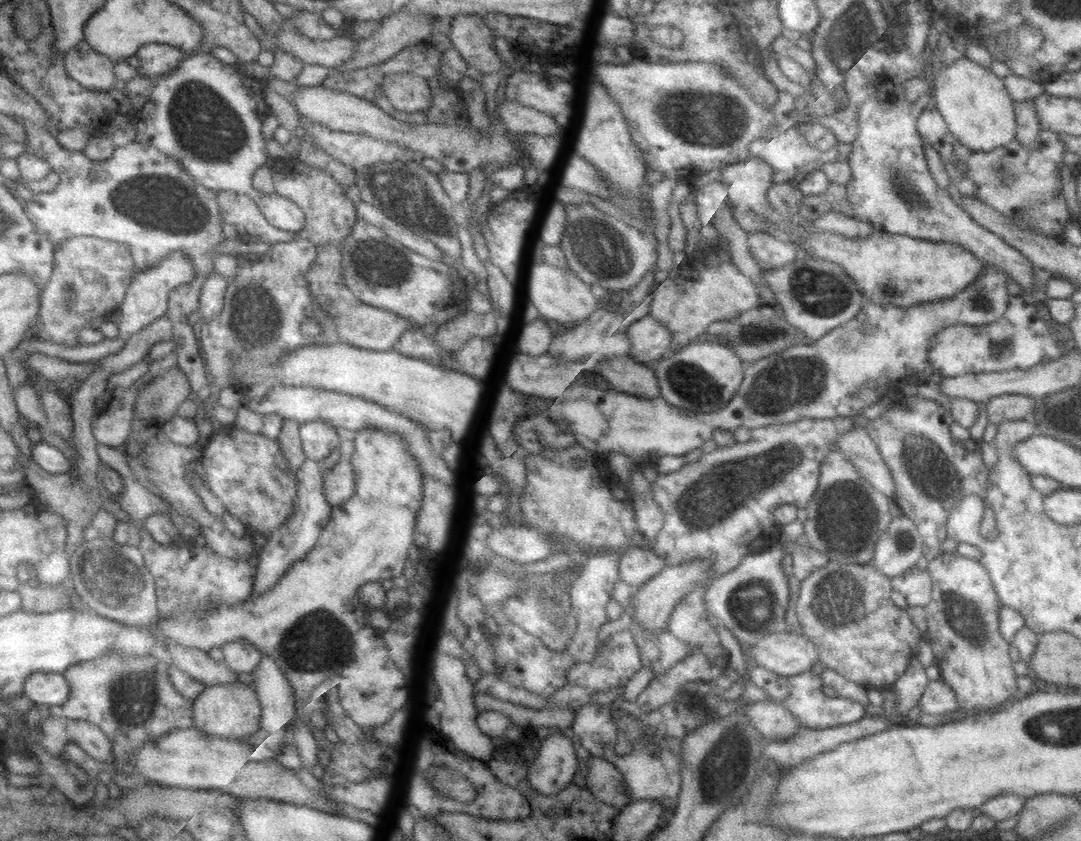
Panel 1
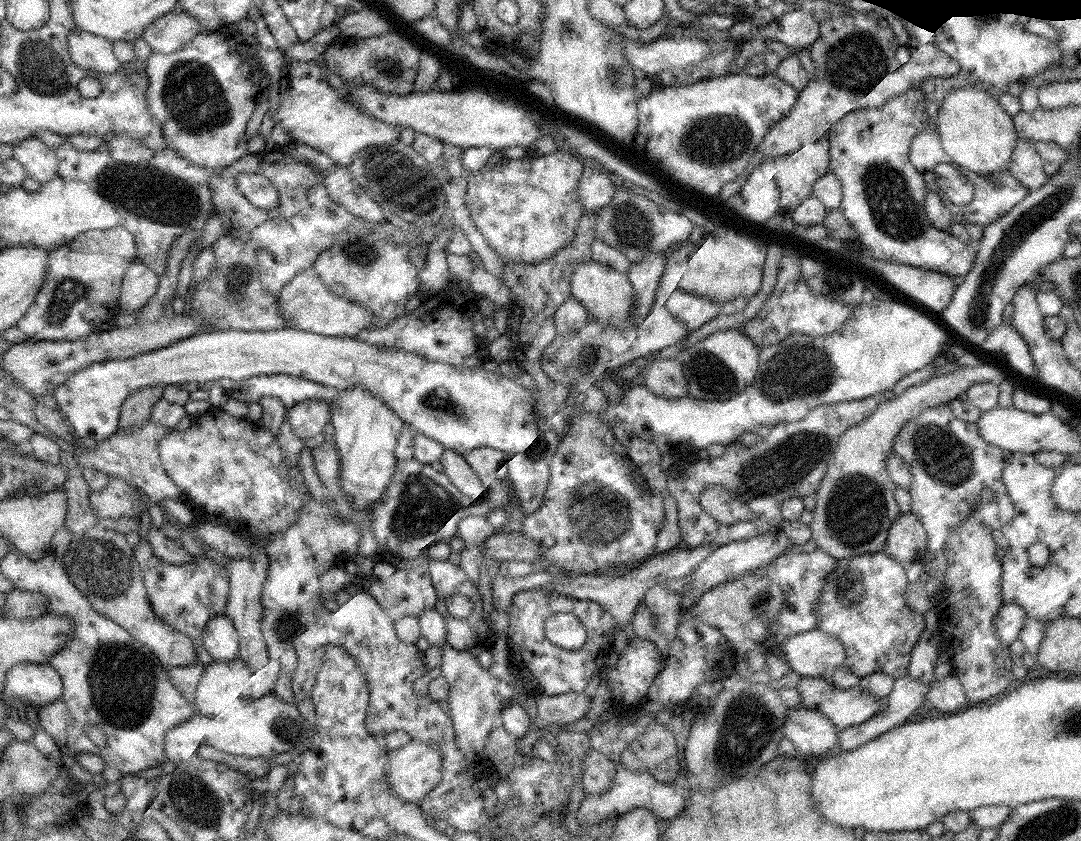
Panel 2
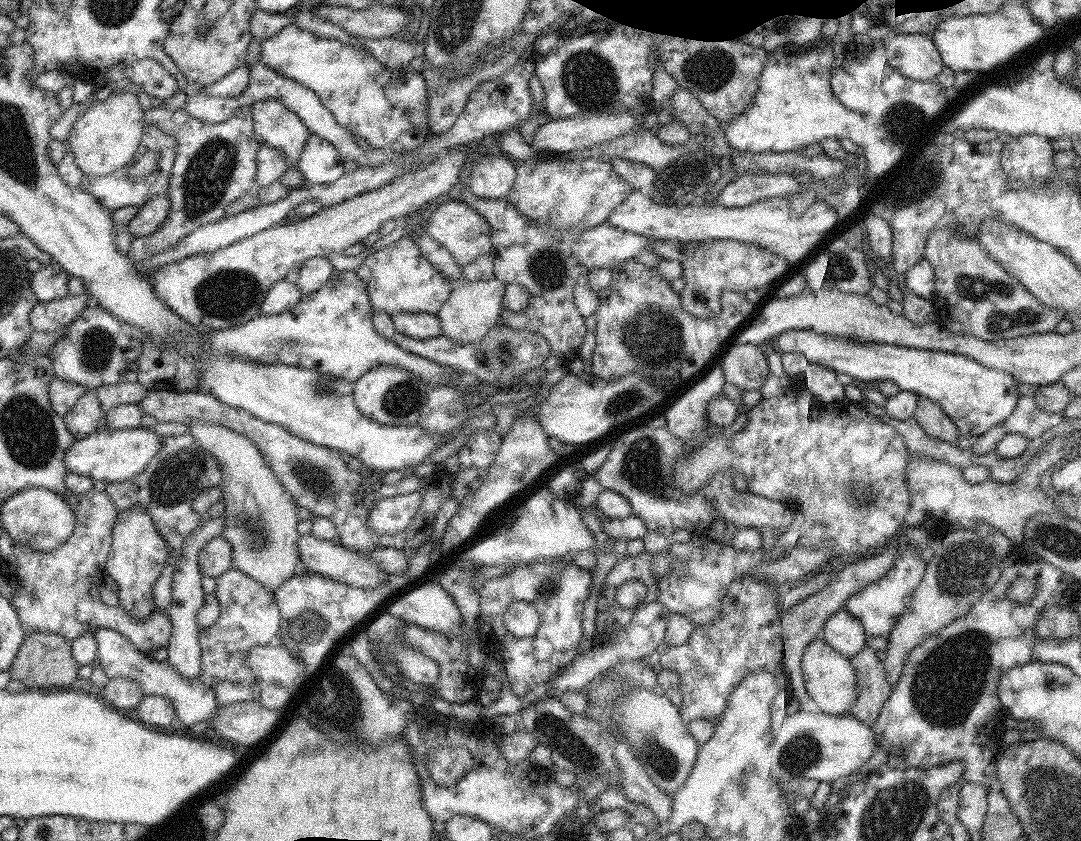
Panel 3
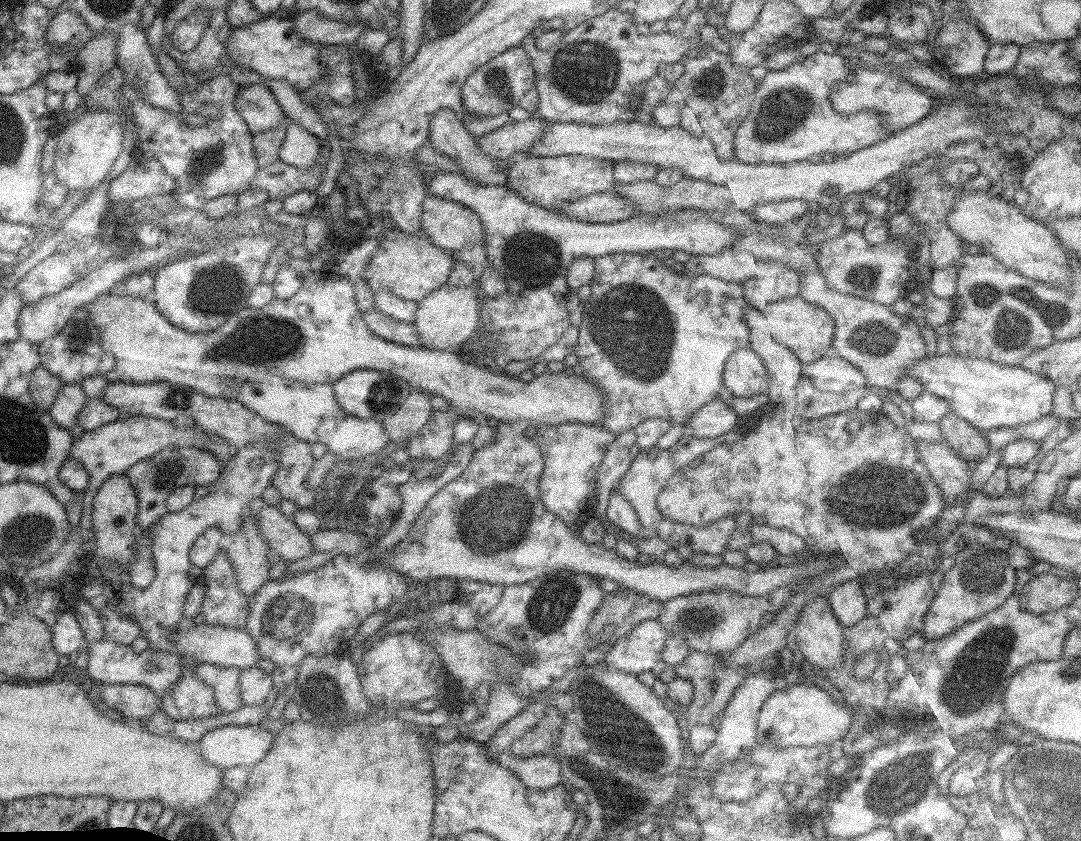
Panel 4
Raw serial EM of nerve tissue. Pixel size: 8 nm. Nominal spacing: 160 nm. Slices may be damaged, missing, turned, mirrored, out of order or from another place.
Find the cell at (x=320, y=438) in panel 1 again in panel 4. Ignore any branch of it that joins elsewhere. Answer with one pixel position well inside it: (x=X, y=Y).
(x=745, y=375)

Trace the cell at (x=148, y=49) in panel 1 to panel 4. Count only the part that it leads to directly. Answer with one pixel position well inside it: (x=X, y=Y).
(x=911, y=24)

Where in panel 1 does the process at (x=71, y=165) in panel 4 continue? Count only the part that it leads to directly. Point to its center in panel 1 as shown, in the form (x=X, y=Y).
(x=979, y=114)

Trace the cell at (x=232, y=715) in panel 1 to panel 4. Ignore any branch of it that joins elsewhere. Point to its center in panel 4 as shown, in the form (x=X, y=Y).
(x=819, y=637)

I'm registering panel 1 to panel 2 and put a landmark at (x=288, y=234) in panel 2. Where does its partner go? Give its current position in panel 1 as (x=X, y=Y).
(x=296, y=246)

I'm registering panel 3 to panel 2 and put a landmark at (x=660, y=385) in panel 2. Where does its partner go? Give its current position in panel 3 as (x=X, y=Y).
(x=454, y=407)

